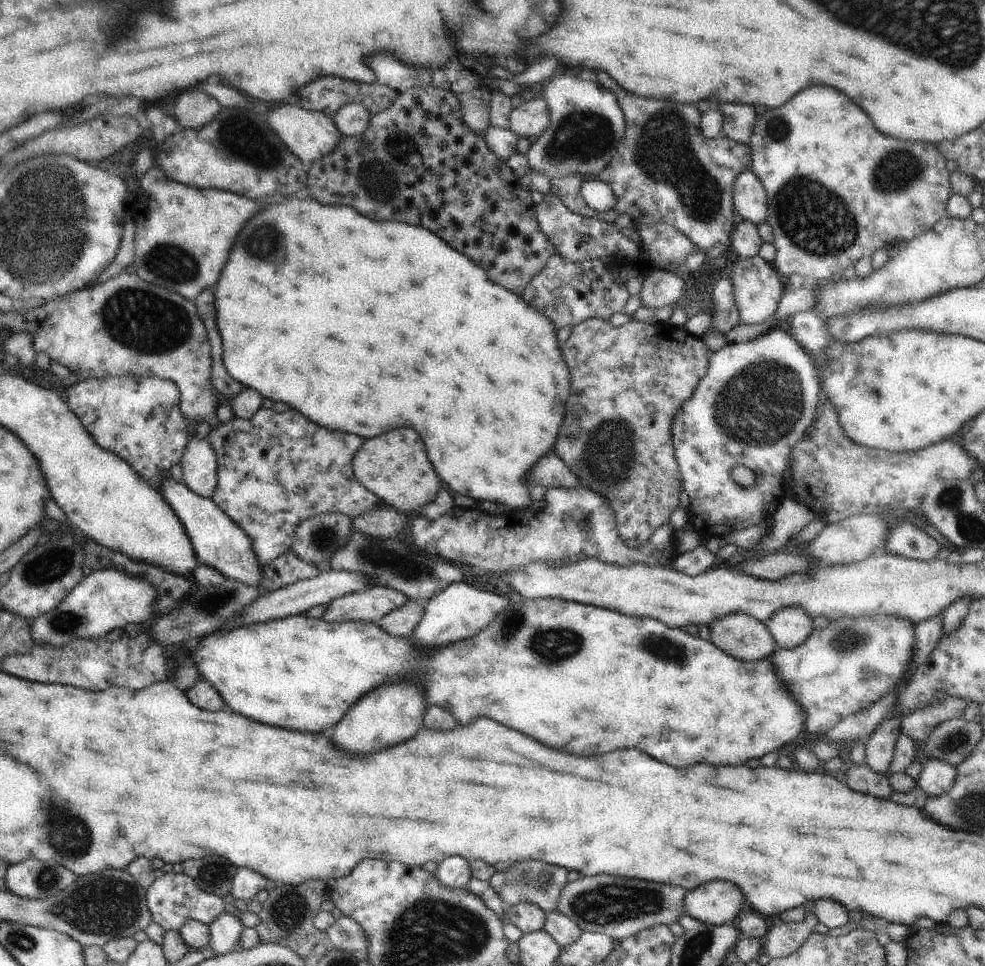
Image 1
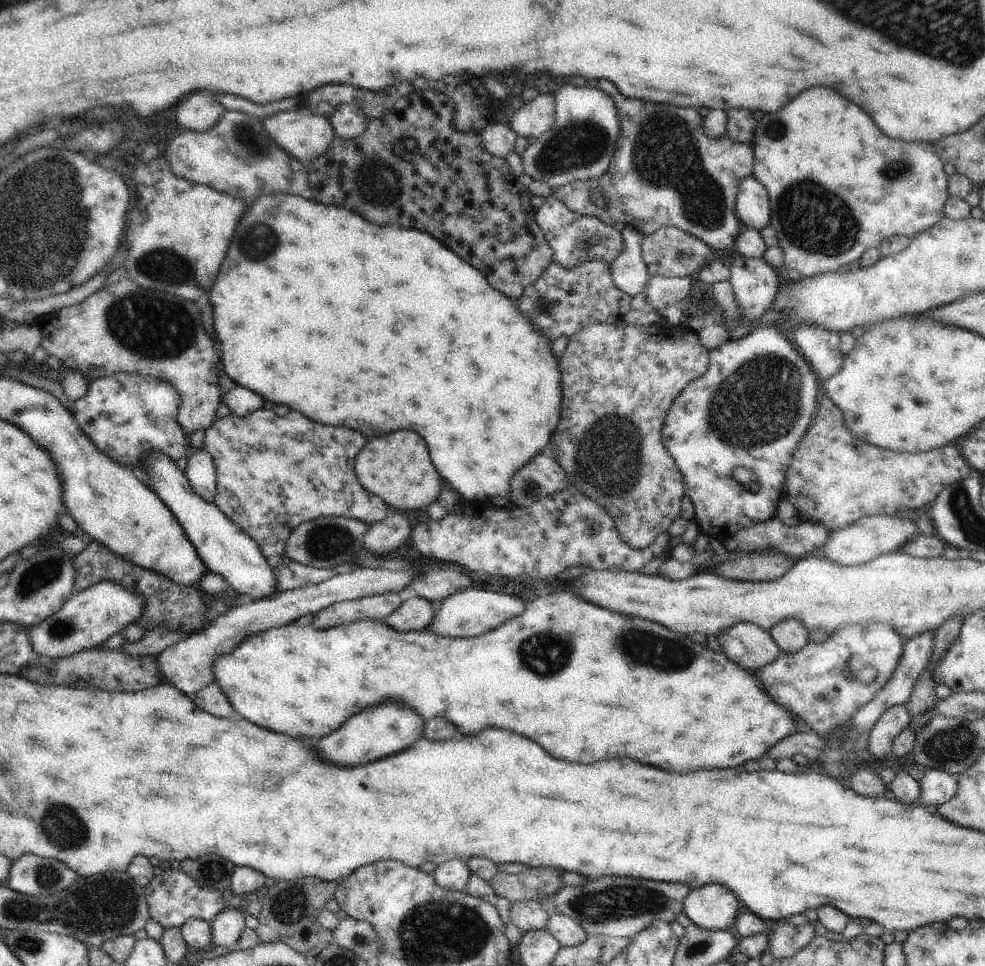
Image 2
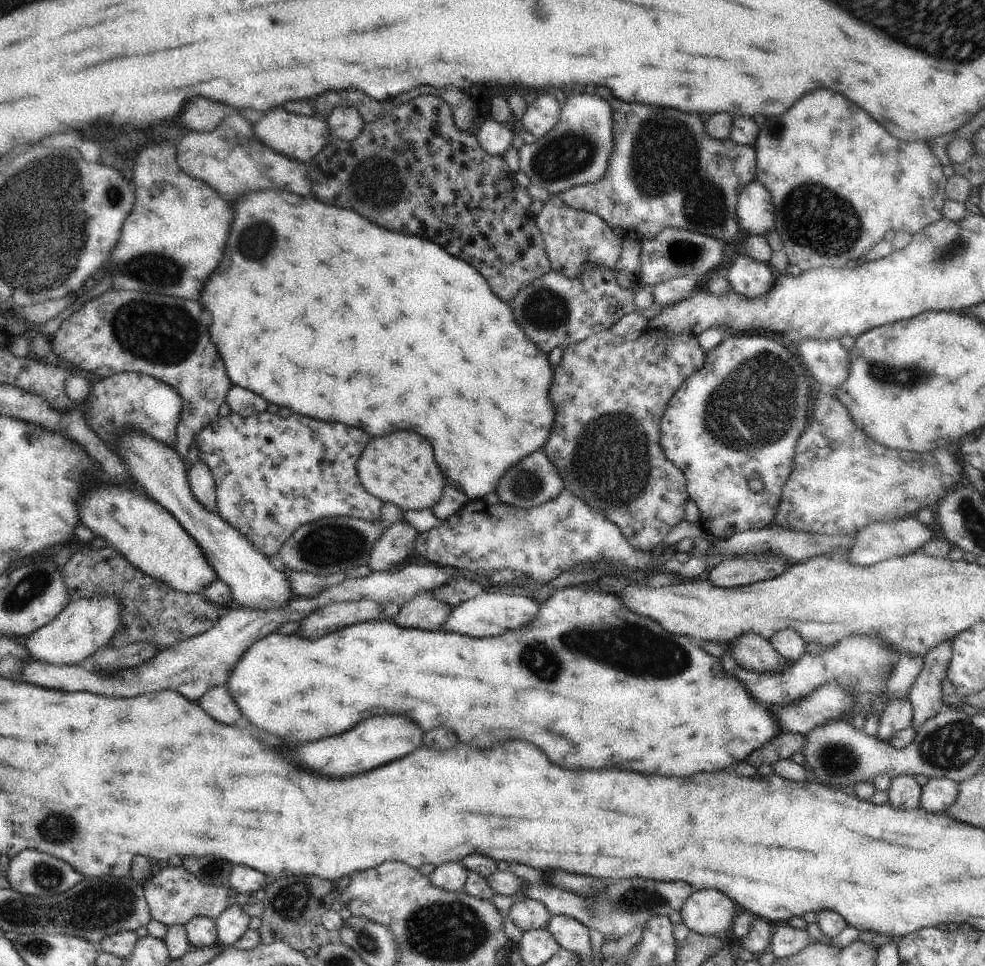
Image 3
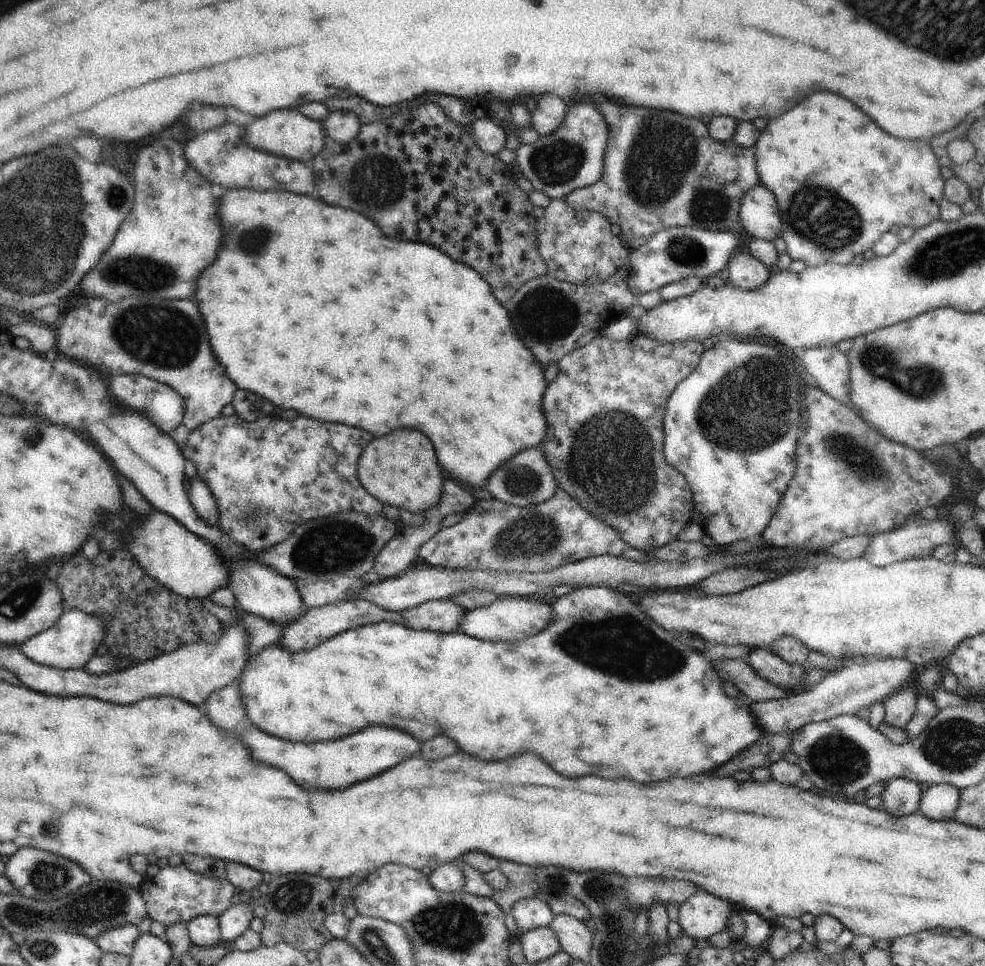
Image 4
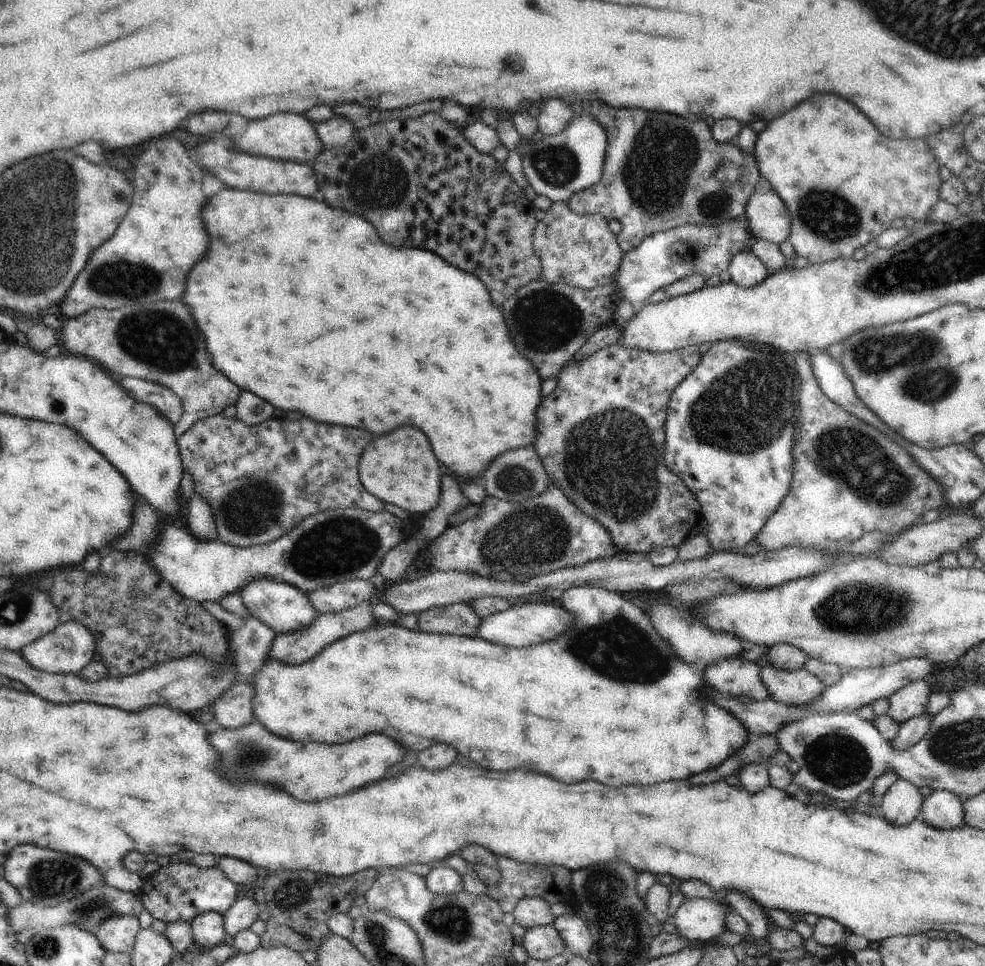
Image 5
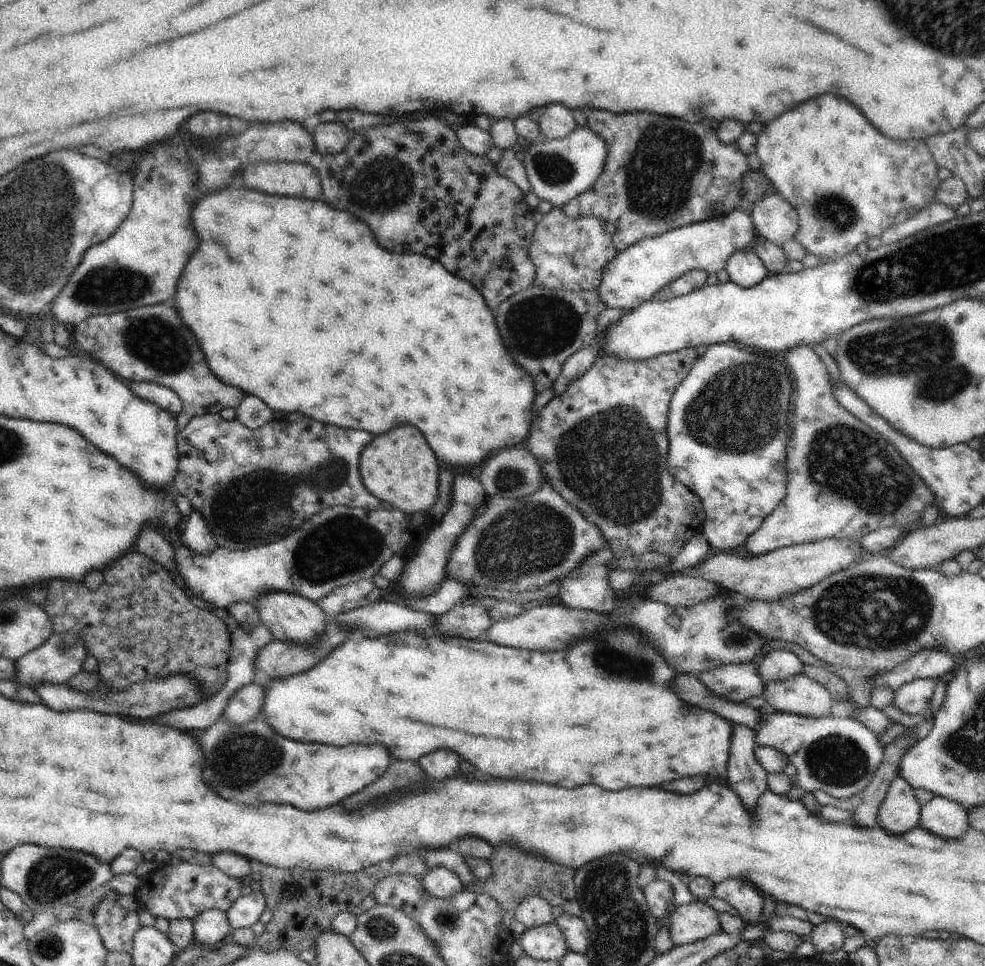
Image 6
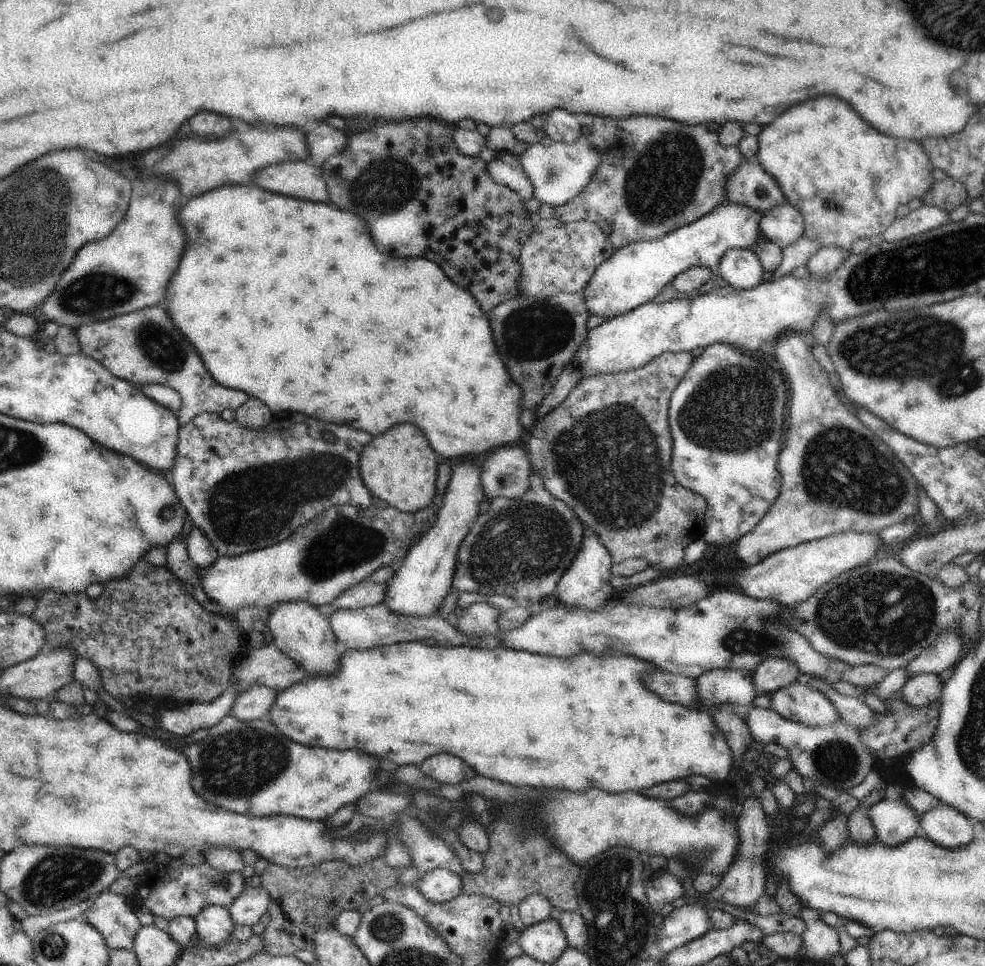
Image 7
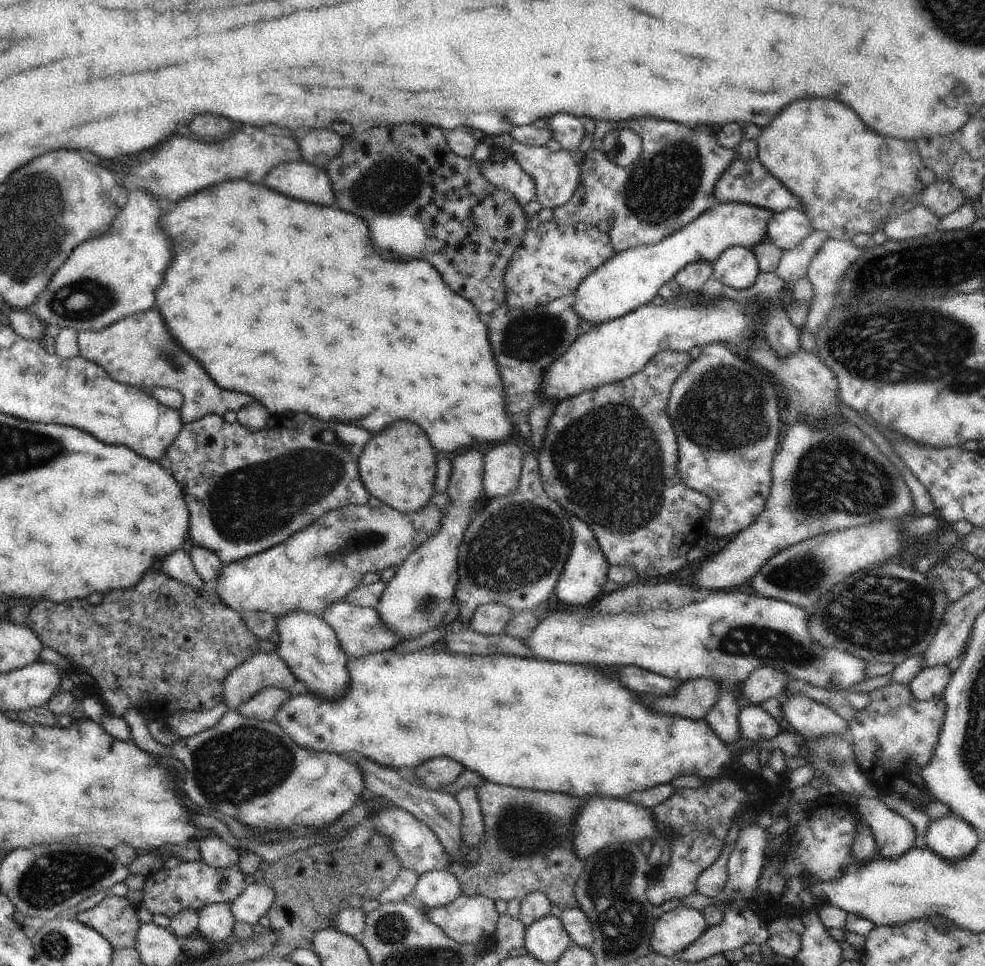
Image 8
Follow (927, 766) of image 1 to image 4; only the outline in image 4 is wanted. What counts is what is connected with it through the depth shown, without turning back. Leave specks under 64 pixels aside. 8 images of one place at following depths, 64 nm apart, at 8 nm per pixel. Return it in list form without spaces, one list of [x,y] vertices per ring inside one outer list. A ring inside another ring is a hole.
[[[946,783],[931,784],[928,790],[922,793],[919,809],[928,820],[955,820],[960,796],[961,790],[956,786]]]

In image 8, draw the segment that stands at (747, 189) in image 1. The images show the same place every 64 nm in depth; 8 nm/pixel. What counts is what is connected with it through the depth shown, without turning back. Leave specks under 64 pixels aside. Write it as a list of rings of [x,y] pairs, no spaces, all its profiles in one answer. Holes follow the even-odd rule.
[[[802,209],[774,213],[768,222],[766,239],[781,249],[793,249],[814,232],[810,218]]]

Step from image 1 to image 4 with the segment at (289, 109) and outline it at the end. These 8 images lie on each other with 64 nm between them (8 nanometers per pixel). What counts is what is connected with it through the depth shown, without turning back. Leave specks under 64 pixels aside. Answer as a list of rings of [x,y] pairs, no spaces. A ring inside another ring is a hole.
[[[276,110],[264,118],[258,118],[254,124],[248,126],[244,140],[250,148],[256,148],[260,152],[267,152],[305,164],[309,164],[327,143],[322,122],[314,122],[314,120],[298,114],[296,110]]]

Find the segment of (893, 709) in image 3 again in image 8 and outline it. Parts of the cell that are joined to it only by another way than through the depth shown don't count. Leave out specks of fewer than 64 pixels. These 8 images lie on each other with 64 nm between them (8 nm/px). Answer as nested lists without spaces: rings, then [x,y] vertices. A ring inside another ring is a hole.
[[[948,664],[924,668],[918,676],[909,682],[910,692],[914,694],[914,698],[920,701],[942,697],[951,678],[952,673],[948,668]]]

